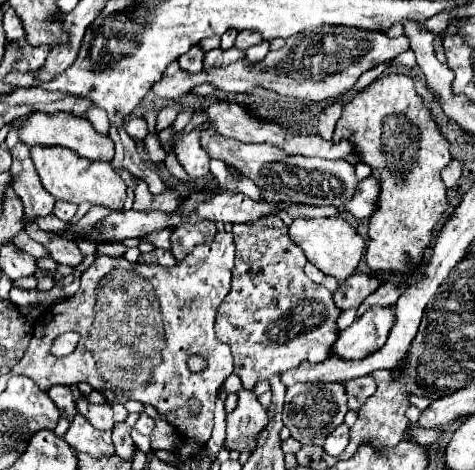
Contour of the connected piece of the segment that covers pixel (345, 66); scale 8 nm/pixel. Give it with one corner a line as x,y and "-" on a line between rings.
319,28
319,30
307,30
301,34
295,34
287,38
287,44
277,50
269,52
261,64
247,66
243,60
237,60
235,64
229,64
227,68
209,68
201,70
199,74
187,74
179,70
177,62
171,62
167,66
167,72
163,72
159,84
153,84
153,92
159,98
169,98
177,100
183,94
187,94
191,88
209,82
223,90
225,94
233,92
251,92
257,86
275,90
281,96
297,98
297,100
311,100
311,102
321,102
333,96
339,96
359,80
359,76
377,66
383,64
397,54
409,50
409,40
407,36
397,36
389,38
383,32
365,32
357,28

